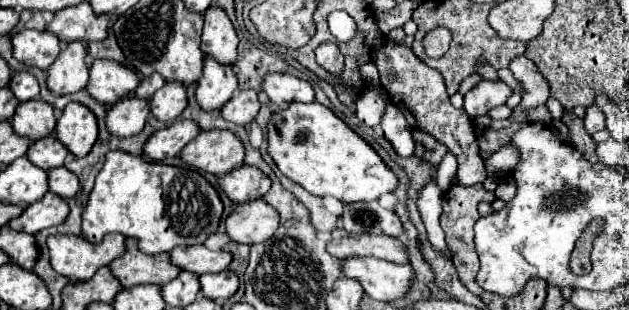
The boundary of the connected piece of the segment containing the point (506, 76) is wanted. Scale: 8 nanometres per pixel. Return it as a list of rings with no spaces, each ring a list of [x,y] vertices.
[[[502,68],[502,70],[498,70],[498,78],[500,78],[502,82],[506,82],[506,84],[512,88],[512,92],[516,92],[516,94],[522,94],[522,90],[520,90],[520,84],[516,82],[516,78],[512,76],[512,72],[510,72],[508,68]]]

